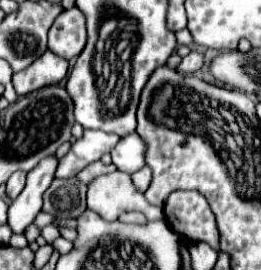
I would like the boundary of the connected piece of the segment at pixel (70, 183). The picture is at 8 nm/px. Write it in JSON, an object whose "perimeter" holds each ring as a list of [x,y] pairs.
{"perimeter":[[[78,177],[54,179],[44,193],[42,211],[54,217],[80,217],[86,211],[86,185]]]}

